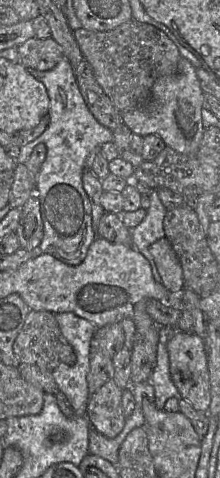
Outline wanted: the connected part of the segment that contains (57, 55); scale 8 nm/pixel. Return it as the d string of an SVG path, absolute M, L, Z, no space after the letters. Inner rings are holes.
M33 37L17 46L16 49L19 62L25 68L38 71L53 69L64 57L61 46L52 37L47 39Z

